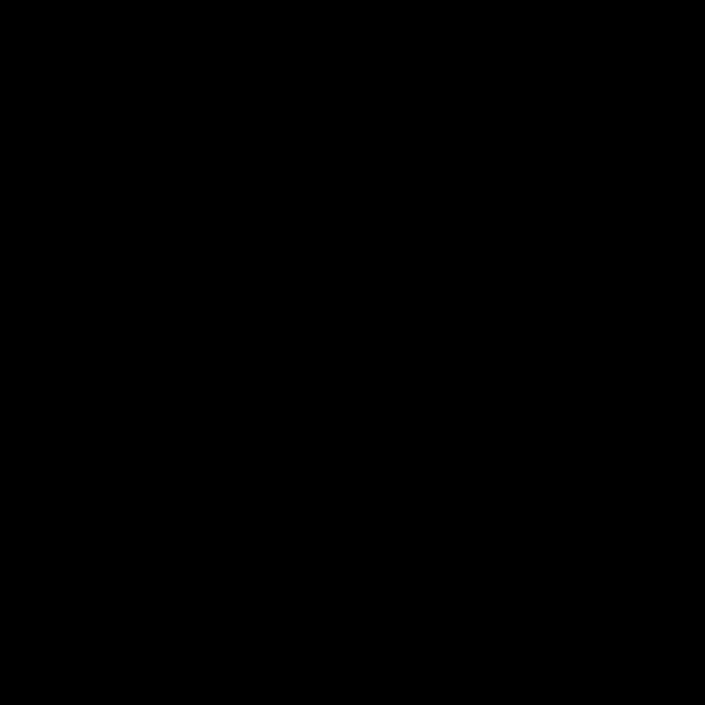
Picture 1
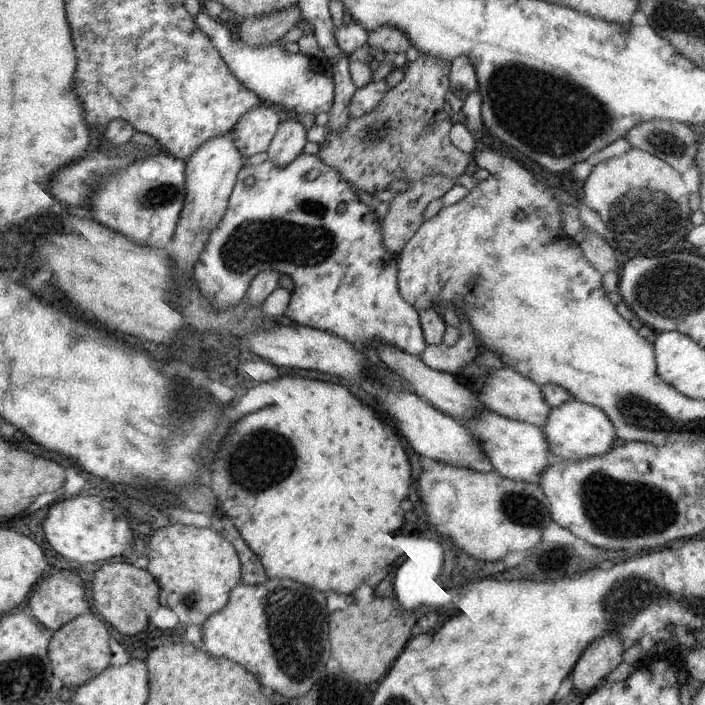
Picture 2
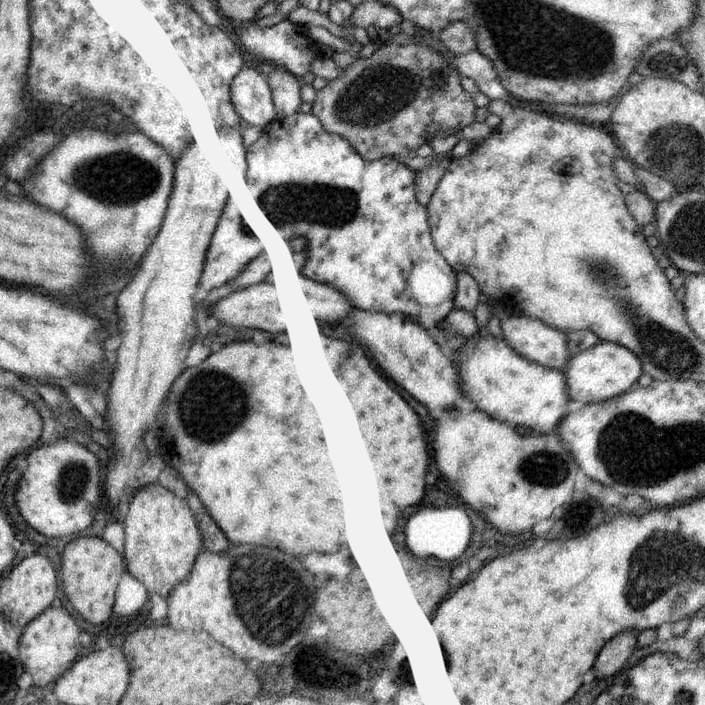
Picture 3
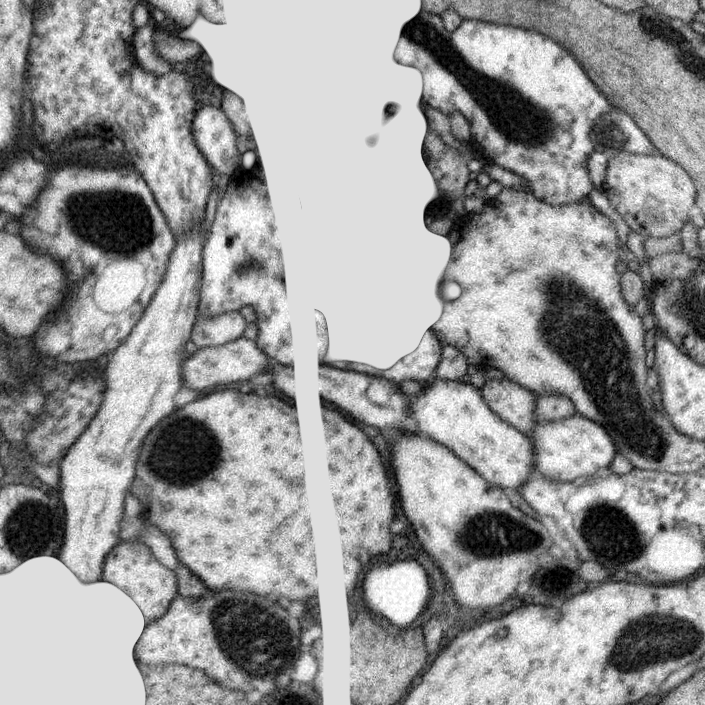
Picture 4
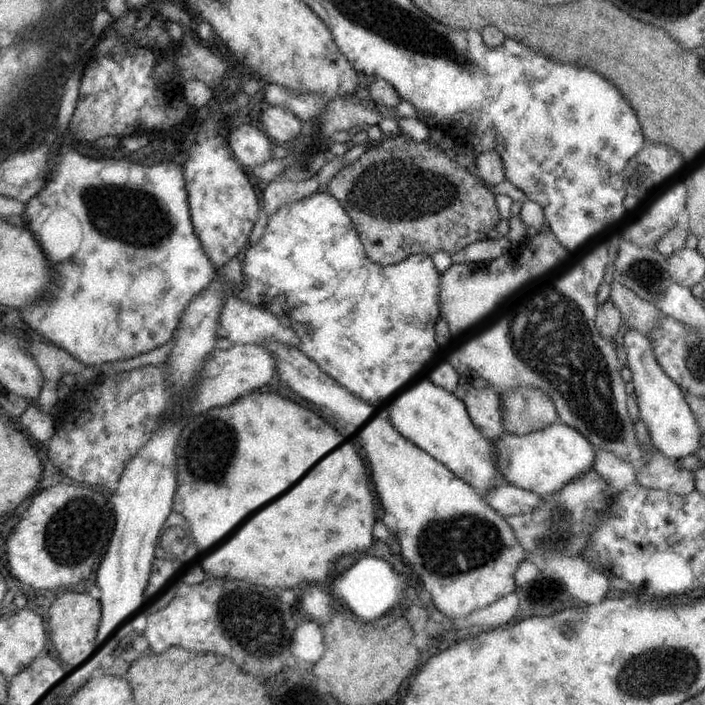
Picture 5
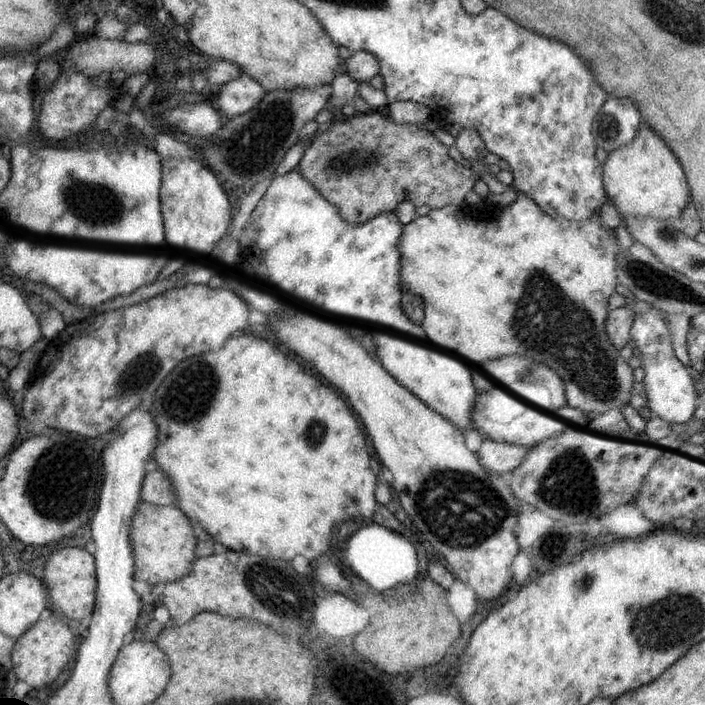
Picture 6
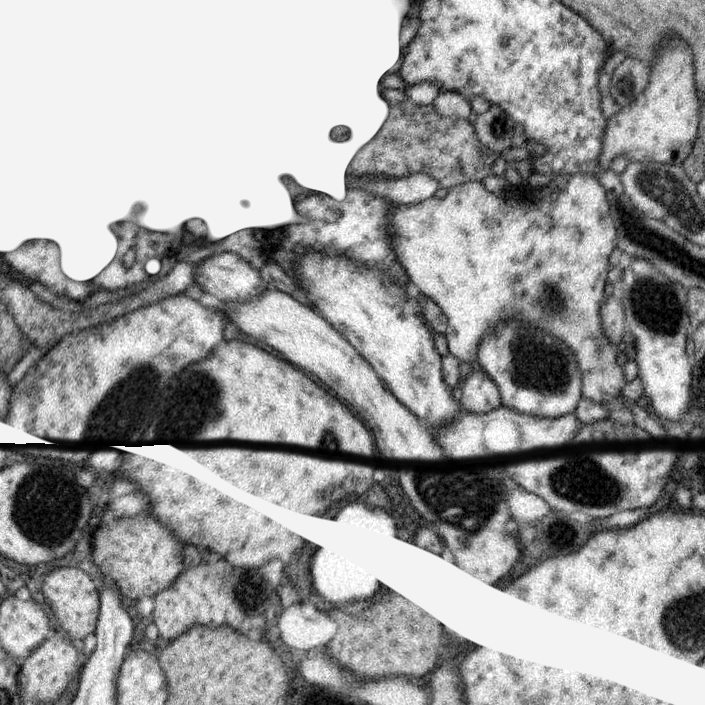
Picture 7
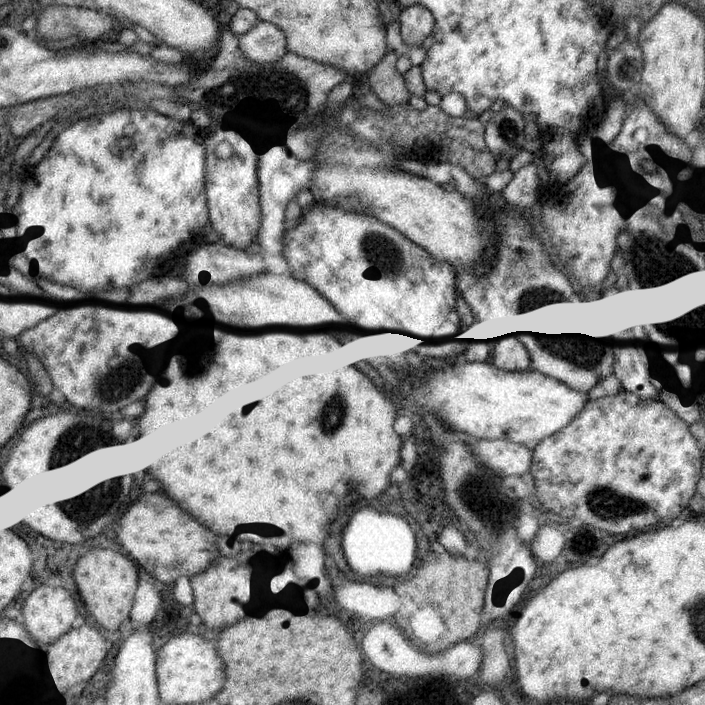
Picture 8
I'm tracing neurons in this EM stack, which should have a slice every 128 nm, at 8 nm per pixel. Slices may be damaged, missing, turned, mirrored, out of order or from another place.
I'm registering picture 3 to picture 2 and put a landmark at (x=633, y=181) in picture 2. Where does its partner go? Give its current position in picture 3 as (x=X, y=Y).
(x=661, y=115)

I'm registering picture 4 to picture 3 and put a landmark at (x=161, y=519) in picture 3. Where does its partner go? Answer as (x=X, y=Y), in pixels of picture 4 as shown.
(x=136, y=569)

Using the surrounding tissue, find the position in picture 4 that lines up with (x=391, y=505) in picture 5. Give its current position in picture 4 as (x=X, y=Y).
(x=400, y=494)

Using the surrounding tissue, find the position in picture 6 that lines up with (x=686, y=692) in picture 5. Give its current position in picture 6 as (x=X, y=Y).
(x=687, y=637)

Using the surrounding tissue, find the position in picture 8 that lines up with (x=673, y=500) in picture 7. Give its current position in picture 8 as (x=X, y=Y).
(x=696, y=513)

